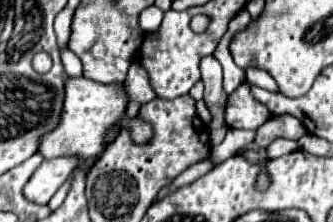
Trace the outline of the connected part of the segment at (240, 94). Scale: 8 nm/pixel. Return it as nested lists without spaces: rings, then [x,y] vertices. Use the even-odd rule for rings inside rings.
[[[242,83],[232,95],[228,95],[224,119],[232,129],[258,129],[268,119],[268,109],[250,91],[250,83]]]

